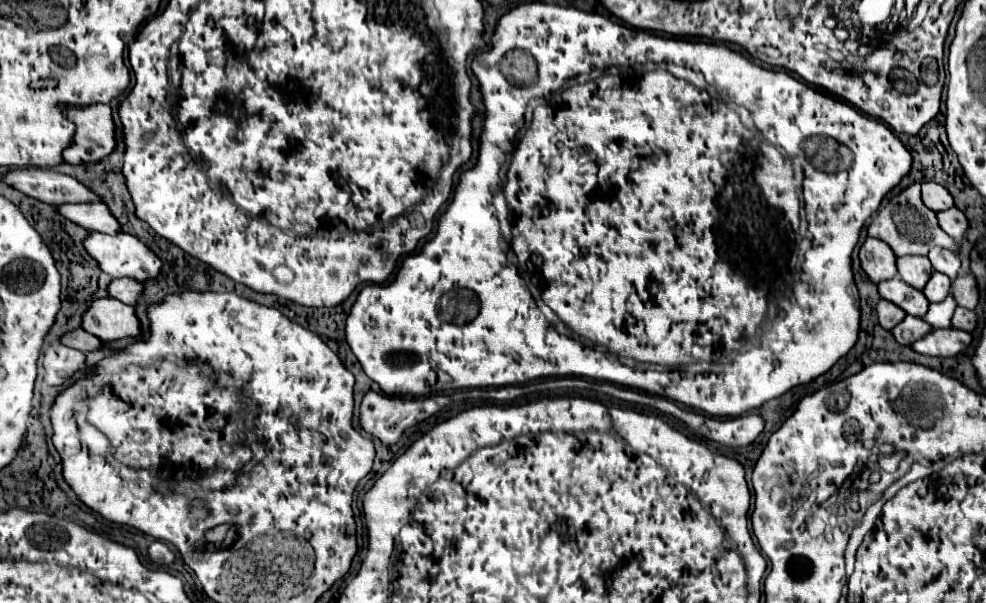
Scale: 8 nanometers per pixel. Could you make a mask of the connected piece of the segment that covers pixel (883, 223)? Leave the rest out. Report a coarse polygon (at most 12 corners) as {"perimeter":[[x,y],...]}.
{"perimeter":[[921,184],[893,196],[869,222],[869,236],[897,256],[927,256],[933,246],[959,254]]}

